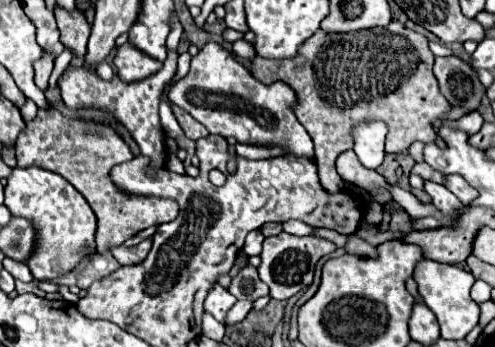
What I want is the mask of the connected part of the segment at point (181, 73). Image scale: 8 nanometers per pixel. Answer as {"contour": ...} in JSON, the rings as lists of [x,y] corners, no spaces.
{"contour":[[[185,52],[178,56],[176,75],[172,78],[172,80],[169,83],[167,83],[166,86],[175,84],[188,73],[190,69],[191,59],[192,56],[188,52]]]}

